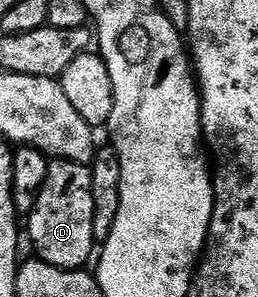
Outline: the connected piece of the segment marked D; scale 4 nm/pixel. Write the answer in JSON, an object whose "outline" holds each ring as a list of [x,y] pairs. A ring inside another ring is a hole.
{"outline":[[[52,159],[45,186],[41,186],[41,194],[37,194],[33,210],[25,217],[25,232],[31,235],[34,255],[54,268],[86,269],[91,260],[91,251],[97,248],[93,234],[94,213],[90,167],[68,160]]]}

